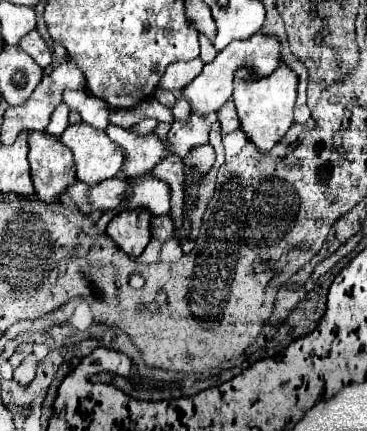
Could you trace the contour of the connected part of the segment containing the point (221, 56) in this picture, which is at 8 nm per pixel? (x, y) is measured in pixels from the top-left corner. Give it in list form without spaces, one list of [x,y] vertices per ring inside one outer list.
[[[257,32],[249,40],[231,42],[227,48],[217,52],[213,62],[203,66],[203,72],[189,86],[183,88],[183,98],[189,102],[191,112],[195,112],[199,116],[209,114],[209,112],[217,112],[229,100],[229,96],[233,92],[233,74],[235,74],[237,68],[249,66],[255,72],[255,76],[269,76],[271,70],[277,68],[279,58],[281,58],[281,52],[279,52],[277,40],[273,40],[269,36],[263,36],[261,32]]]

